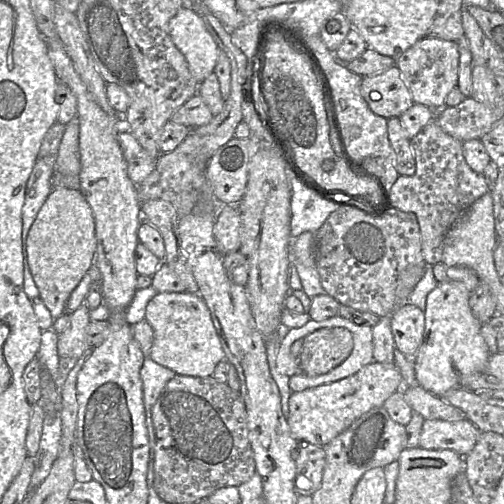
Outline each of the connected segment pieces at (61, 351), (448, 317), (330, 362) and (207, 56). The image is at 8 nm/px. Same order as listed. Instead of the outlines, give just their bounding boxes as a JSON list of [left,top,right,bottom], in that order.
[[56,304,91,393],[412,281,491,397],[298,327,354,377],[169,7,219,84]]

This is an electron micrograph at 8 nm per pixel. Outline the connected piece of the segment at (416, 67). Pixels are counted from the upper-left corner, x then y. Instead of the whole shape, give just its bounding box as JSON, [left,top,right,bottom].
[396,37,459,110]

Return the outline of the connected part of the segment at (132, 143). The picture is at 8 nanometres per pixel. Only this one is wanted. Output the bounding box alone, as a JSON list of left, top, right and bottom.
[116,129,157,187]

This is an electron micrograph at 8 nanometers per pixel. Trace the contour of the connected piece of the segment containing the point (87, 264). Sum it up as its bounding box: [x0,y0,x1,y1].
[27,187,96,319]

